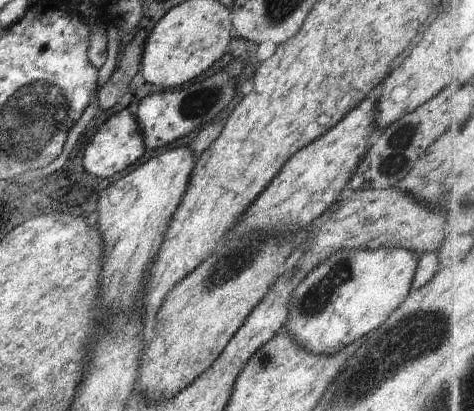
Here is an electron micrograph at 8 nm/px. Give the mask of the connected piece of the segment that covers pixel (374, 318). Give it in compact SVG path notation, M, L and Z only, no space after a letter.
M403 248L378 250L342 250L315 266L292 293L288 321L283 328L308 352L317 355L335 355L337 352L369 335L405 301L412 289L417 255Z

